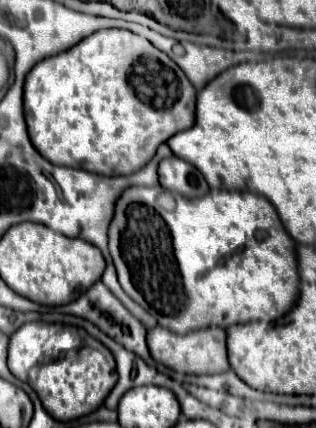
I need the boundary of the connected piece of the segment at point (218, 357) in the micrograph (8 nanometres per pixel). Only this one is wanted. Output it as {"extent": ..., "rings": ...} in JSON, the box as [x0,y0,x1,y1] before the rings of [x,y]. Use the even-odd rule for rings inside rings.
{"extent":[147,326,231,376],"rings":[[[157,326],[147,332],[147,346],[155,362],[181,374],[197,374],[197,376],[223,374],[231,368],[227,360],[227,332],[223,328],[205,328],[199,332],[189,332],[185,336],[179,336]]]}

